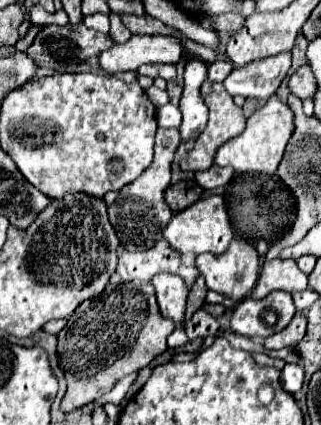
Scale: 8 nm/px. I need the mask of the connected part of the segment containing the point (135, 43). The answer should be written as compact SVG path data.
M132 34L128 42L114 44L98 56L98 64L108 74L138 70L142 64L176 64L184 54L184 46L174 36Z

